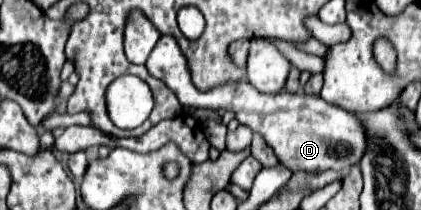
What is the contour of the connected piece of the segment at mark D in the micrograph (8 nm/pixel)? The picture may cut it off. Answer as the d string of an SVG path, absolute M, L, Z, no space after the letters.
M161 35L155 49L151 51L149 59L147 59L147 71L161 79L179 99L183 109L211 109L211 111L233 111L235 119L241 125L247 125L253 133L259 133L265 143L273 149L275 157L279 159L281 165L285 165L287 169L295 171L305 171L305 173L323 173L327 169L335 169L335 171L343 171L349 169L353 165L359 165L359 157L363 157L363 151L367 149L367 131L363 127L363 121L359 121L359 117L355 113L349 113L341 107L335 107L327 101L323 101L319 95L301 95L301 93L287 93L281 91L277 95L263 95L259 93L249 81L233 81L233 83L223 83L223 87L213 87L209 91L199 91L193 81L191 81L191 71L189 71L189 63L187 57L183 55L179 43L175 41L173 35Z

